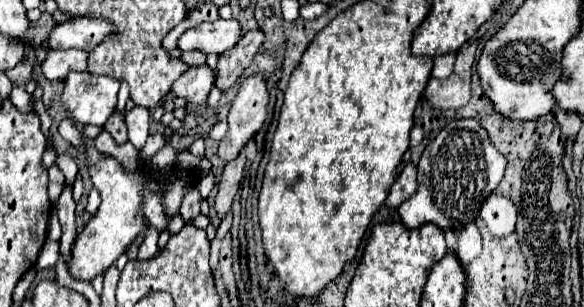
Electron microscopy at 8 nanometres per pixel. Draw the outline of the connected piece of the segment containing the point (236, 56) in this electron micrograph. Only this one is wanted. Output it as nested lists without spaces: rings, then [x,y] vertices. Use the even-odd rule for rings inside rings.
[[[249,30],[235,48],[219,54],[219,60],[217,60],[219,76],[217,76],[215,86],[221,92],[227,92],[229,88],[237,84],[245,68],[253,62],[253,56],[263,46],[263,40],[265,40],[265,34],[261,30]]]

